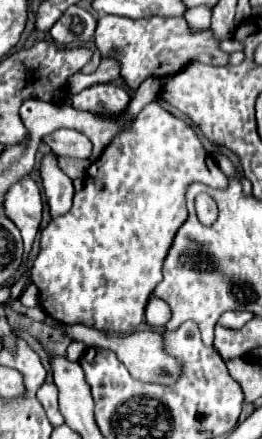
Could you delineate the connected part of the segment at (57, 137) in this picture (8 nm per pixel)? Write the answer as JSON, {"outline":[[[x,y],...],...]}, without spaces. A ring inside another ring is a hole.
{"outline":[[[59,129],[49,136],[49,148],[55,156],[89,158],[91,142],[89,138],[73,129]]]}

